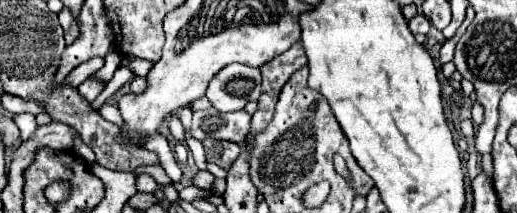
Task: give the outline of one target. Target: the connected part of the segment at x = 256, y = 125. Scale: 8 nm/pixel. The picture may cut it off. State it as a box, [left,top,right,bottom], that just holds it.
[248,44,308,138]

